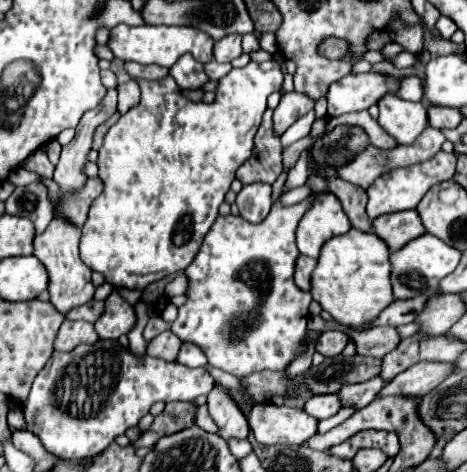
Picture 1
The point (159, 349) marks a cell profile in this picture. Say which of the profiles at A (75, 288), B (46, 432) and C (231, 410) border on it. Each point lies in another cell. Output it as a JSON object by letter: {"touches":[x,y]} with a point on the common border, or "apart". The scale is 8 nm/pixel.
{"A":"apart","B":{"touches":[160,359]},"C":"apart"}

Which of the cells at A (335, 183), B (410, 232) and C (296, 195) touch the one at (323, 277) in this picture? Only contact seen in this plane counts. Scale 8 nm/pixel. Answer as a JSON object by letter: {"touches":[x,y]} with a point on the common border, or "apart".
{"A":{"touches":[361,230]},"B":{"touches":[382,240]},"C":"apart"}

